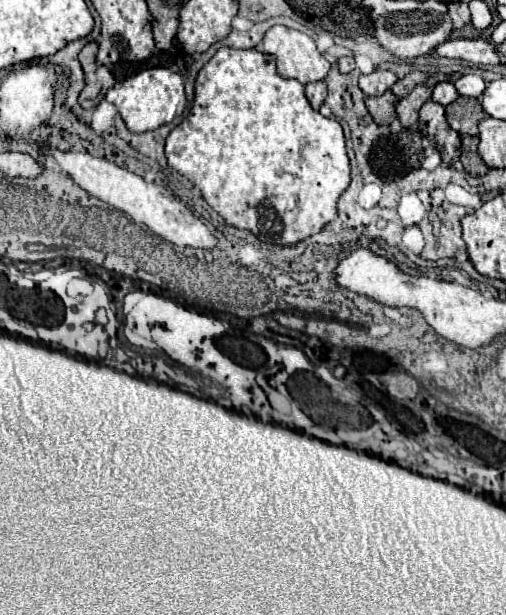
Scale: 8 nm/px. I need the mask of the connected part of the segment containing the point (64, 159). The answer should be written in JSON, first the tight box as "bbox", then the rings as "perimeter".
{"bbox":[37,142,217,248],"perimeter":[[[37,142],[39,150],[47,156],[53,158],[53,164],[67,176],[71,178],[73,184],[77,184],[81,190],[87,194],[107,202],[109,206],[125,212],[131,216],[137,224],[145,224],[153,234],[161,236],[163,240],[175,244],[175,246],[191,246],[191,248],[213,248],[217,244],[217,238],[207,230],[207,226],[191,214],[171,192],[167,192],[163,186],[157,184],[147,184],[141,176],[113,164],[101,158],[95,158],[87,152],[63,152],[57,150],[49,144]]]}

